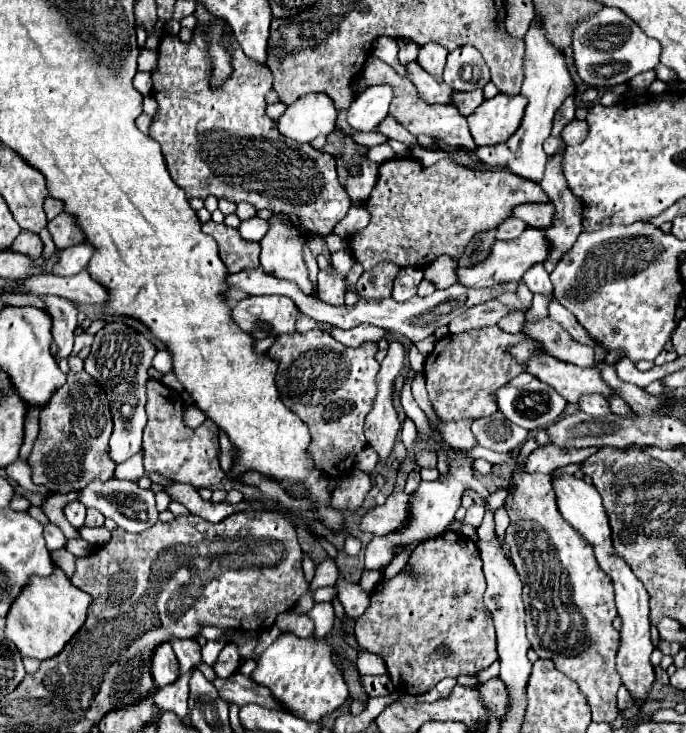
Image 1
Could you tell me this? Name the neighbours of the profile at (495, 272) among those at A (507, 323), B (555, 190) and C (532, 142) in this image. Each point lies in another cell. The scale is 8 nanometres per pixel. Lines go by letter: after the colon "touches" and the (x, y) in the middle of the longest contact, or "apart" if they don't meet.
A: apart
B: touches (548, 246)
C: apart

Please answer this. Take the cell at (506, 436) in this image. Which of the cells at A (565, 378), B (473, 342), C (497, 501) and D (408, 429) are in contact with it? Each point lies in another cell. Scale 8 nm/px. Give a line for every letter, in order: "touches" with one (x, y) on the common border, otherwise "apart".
A: apart
B: touches (485, 416)
C: apart
D: apart

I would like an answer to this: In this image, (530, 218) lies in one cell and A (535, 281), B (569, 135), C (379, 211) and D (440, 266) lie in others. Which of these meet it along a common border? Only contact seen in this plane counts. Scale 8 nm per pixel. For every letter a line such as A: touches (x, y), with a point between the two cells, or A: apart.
A: apart
B: apart
C: touches (527, 203)
D: apart

